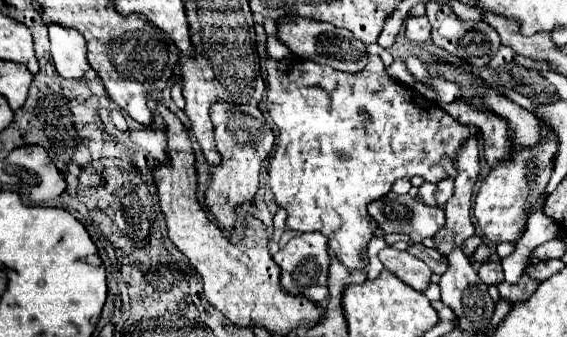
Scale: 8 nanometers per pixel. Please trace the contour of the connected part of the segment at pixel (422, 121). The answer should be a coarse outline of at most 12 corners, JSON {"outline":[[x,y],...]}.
{"outline":[[266,59],[294,231],[348,269],[400,177],[476,129],[392,79]]}

